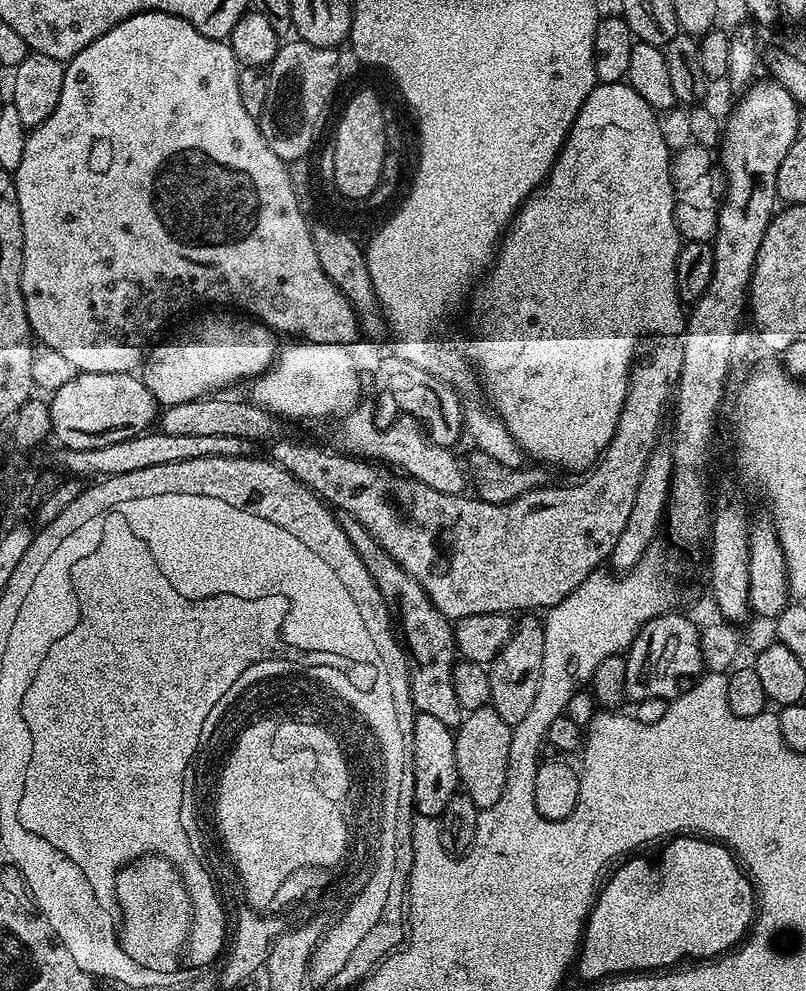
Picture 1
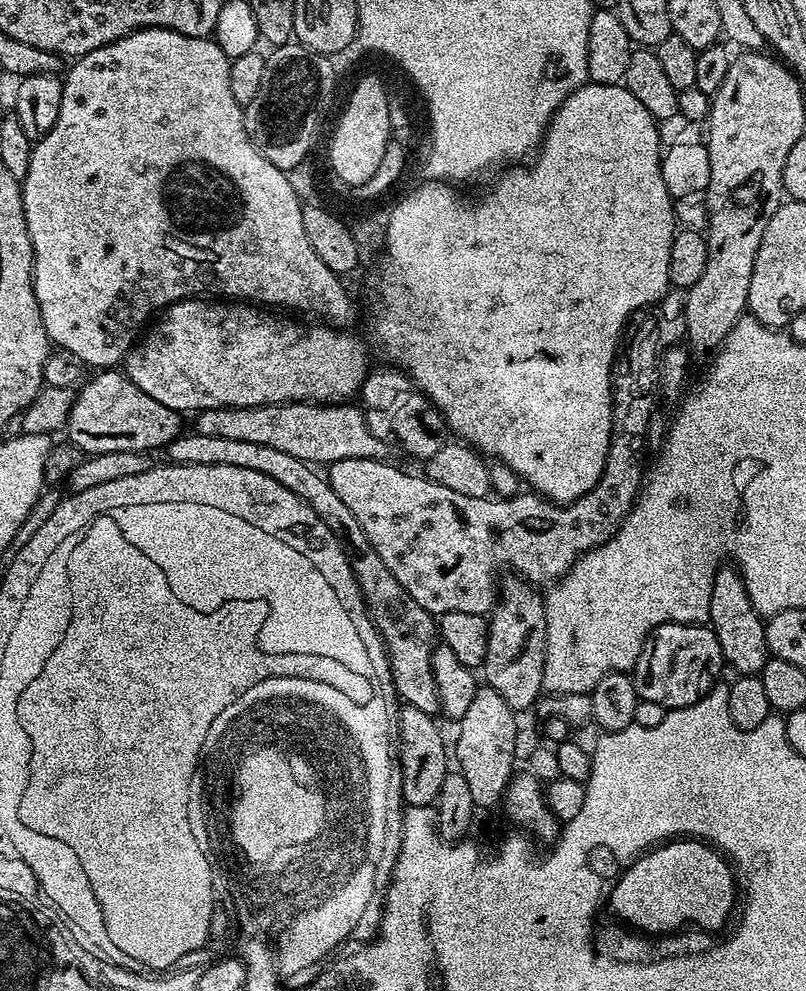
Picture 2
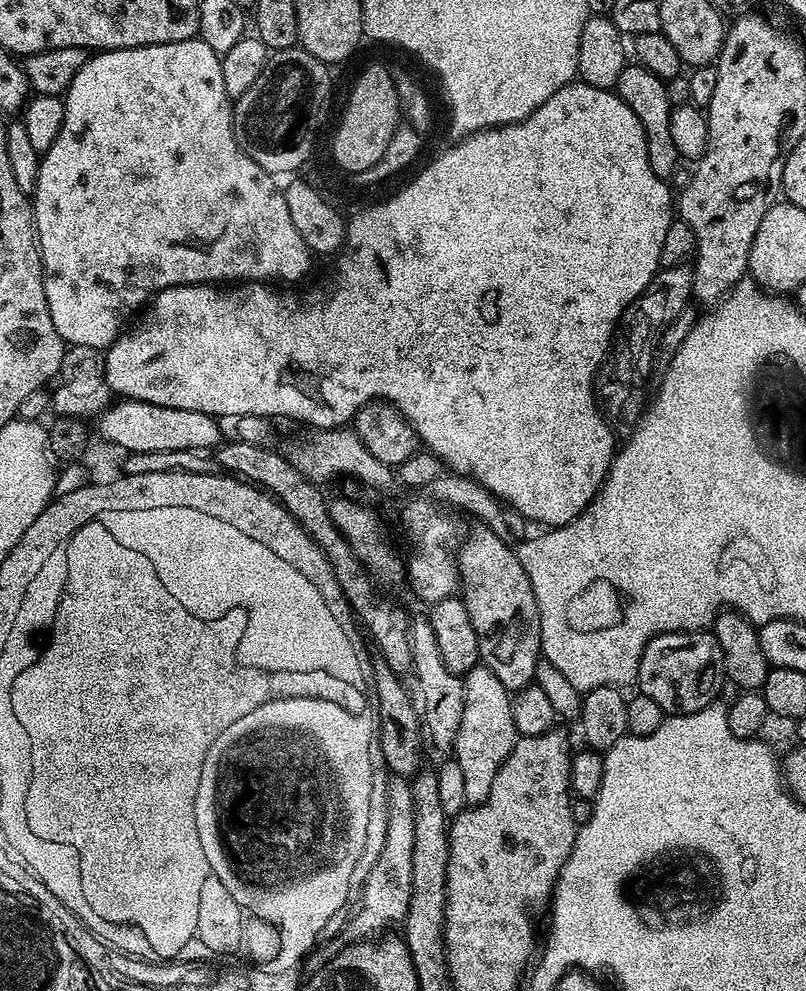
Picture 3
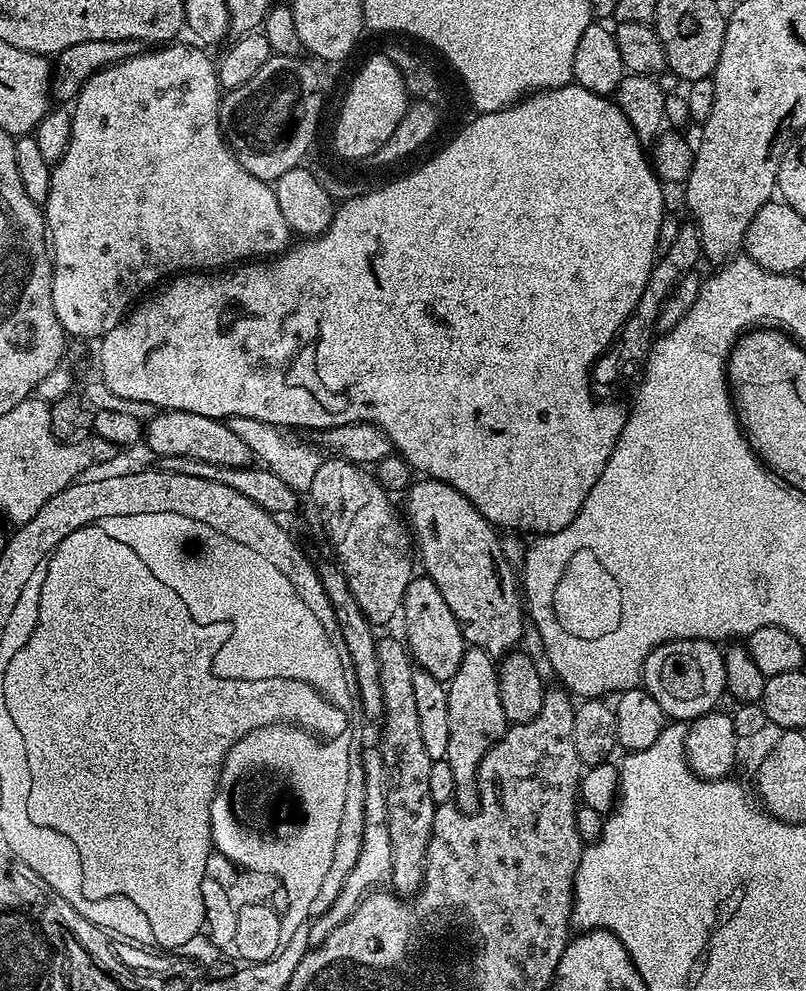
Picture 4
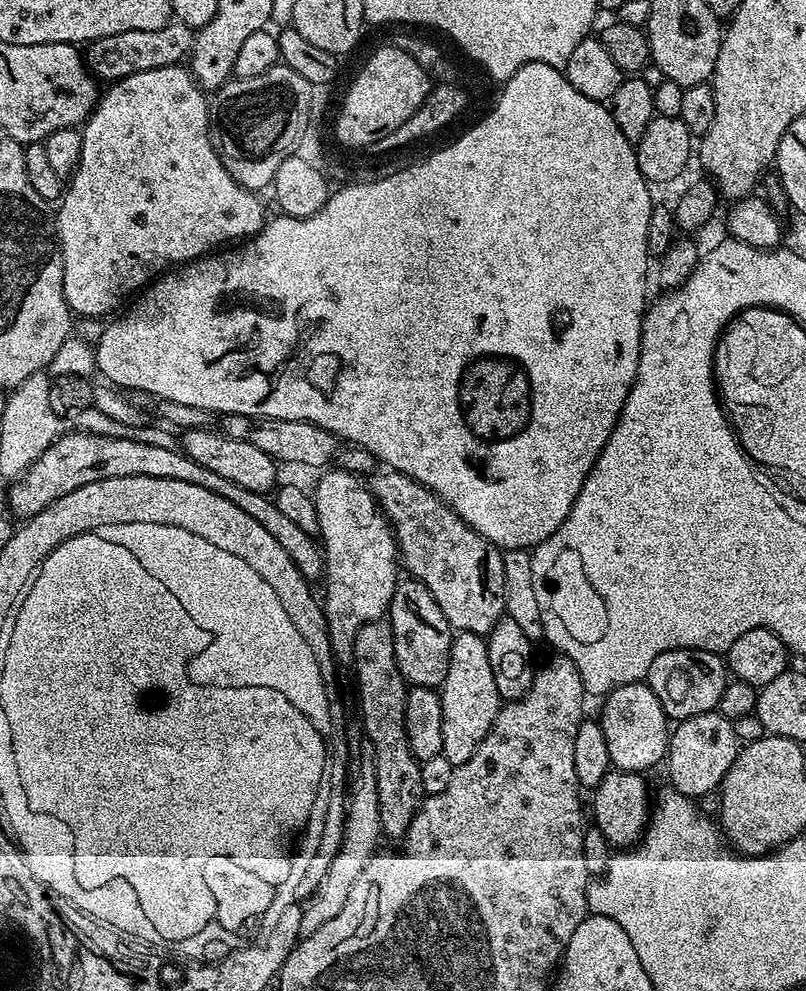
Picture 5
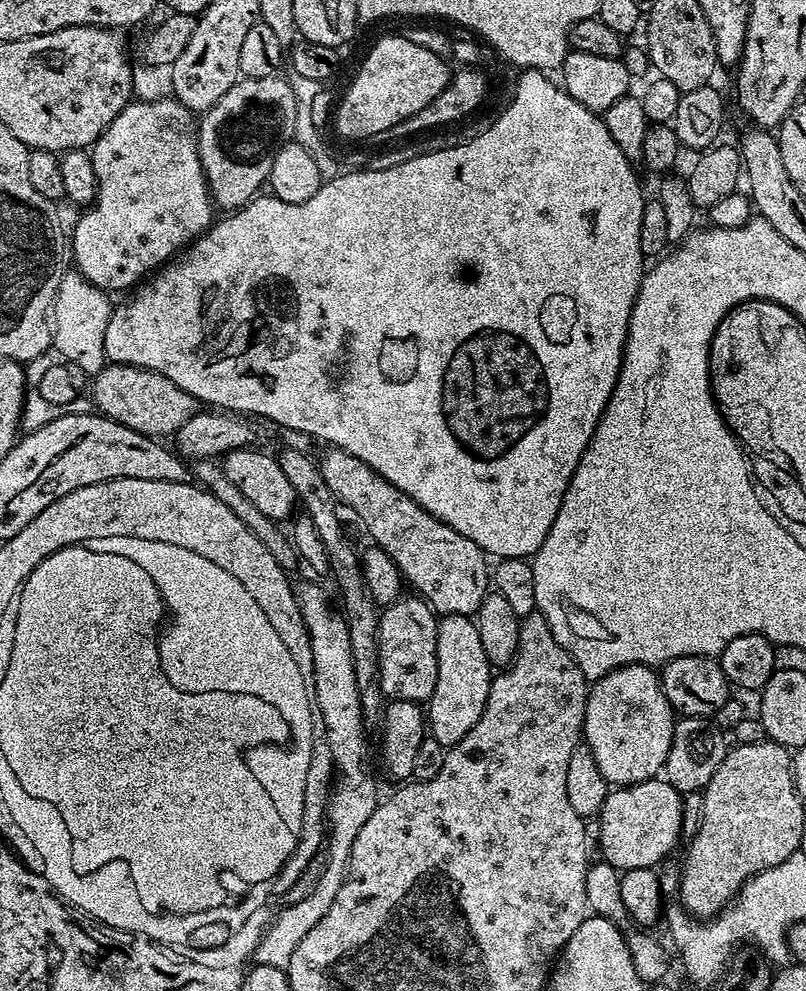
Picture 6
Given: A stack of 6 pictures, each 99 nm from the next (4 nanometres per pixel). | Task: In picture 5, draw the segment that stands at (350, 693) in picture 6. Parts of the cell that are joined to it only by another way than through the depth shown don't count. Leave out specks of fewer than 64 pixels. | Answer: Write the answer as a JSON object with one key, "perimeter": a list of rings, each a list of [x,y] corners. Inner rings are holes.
{"perimeter":[[[364,754],[360,760],[360,769],[356,772],[356,789],[351,789],[347,797],[347,812],[344,820],[344,834],[340,848],[329,864],[328,873],[319,887],[312,892],[309,904],[303,905],[304,913],[300,922],[300,931],[304,933],[308,928],[308,916],[312,916],[312,931],[318,930],[316,924],[322,926],[342,910],[346,902],[346,894],[350,894],[350,886],[358,879],[358,874],[366,866],[366,862],[377,851],[376,843],[382,840],[380,831],[380,815],[378,814],[378,790],[376,789],[376,775],[374,774],[374,758],[371,754]]]}

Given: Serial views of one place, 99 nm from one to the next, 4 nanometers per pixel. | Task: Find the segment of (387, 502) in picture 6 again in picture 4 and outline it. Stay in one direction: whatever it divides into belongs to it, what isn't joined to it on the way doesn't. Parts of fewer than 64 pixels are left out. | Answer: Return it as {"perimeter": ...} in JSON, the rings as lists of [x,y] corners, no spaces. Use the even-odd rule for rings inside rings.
{"perimeter":[[[417,479],[406,499],[402,508],[414,533],[419,563],[424,563],[423,575],[438,586],[446,606],[454,610],[465,645],[486,650],[493,658],[503,658],[519,649],[526,625],[522,588],[514,567],[502,554],[494,525],[454,486],[441,480]]]}

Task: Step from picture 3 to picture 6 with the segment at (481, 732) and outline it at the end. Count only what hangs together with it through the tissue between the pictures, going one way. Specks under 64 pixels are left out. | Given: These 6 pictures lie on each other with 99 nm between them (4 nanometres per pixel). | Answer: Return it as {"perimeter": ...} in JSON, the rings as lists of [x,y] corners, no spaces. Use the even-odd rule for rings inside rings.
{"perimeter":[[[445,616],[437,623],[436,653],[438,682],[431,700],[426,704],[426,724],[431,739],[447,750],[462,742],[478,718],[482,718],[492,689],[494,669],[488,663],[486,650],[482,650],[482,638],[478,638],[475,619],[467,616]]]}

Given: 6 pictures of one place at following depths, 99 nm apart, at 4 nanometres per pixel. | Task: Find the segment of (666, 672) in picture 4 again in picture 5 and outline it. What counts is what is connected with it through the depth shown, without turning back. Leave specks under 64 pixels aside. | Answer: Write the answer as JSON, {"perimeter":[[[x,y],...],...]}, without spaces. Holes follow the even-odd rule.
{"perimeter":[[[693,648],[666,650],[666,654],[658,654],[658,658],[650,662],[646,677],[648,688],[654,690],[658,702],[662,702],[662,710],[672,722],[713,711],[729,682],[730,673],[723,655]]]}

